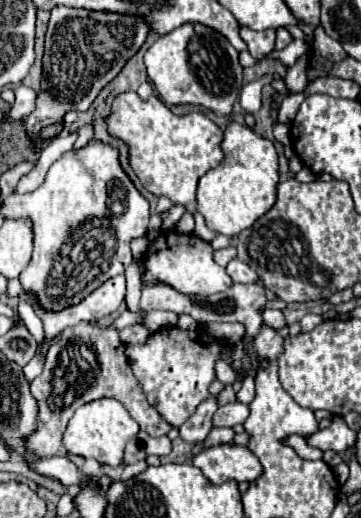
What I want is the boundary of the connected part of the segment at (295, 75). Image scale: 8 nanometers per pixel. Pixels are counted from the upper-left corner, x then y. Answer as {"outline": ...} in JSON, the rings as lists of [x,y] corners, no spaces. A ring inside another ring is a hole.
{"outline":[[[300,58],[284,76],[284,82],[286,82],[286,90],[288,94],[298,94],[304,90],[304,86],[308,84],[306,80],[306,68],[308,68],[308,60],[306,58]]]}

